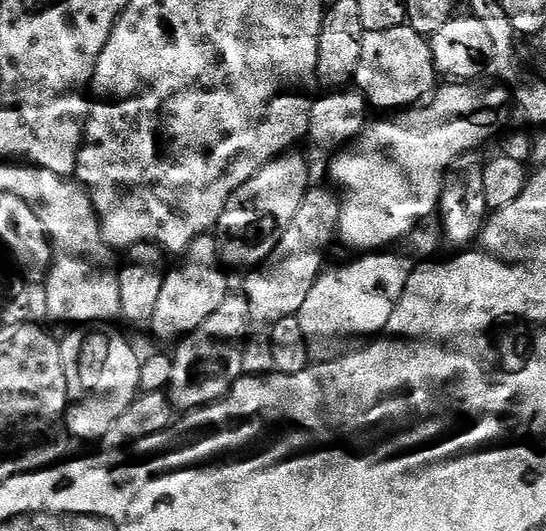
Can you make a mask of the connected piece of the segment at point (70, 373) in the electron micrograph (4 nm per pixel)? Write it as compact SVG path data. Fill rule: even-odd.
M76 327L60 341L62 351L62 367L66 371L66 387L68 388L68 400L70 402L66 414L66 429L80 441L99 442L101 437L110 431L110 426L121 415L126 415L130 403L140 393L138 375L140 374L141 354L132 350L132 345L119 333L116 327Z

